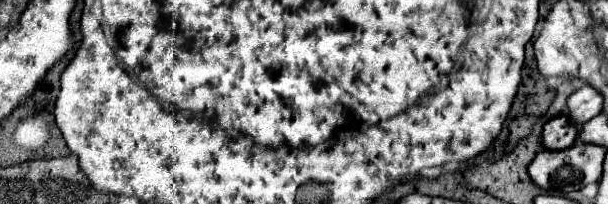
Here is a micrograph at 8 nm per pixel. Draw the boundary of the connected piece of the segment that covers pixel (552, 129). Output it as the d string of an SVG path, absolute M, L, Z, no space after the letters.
M559 115L543 127L543 145L545 149L551 149L551 151L567 149L575 143L577 135L579 135L577 125L571 123L567 115Z

